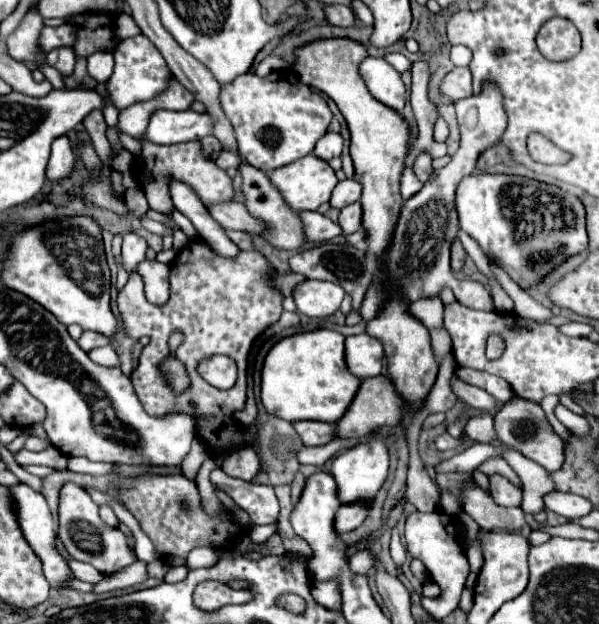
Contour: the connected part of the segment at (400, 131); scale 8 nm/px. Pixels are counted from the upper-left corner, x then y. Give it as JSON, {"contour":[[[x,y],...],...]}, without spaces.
{"contour":[[[330,37],[316,39],[294,51],[296,61],[292,69],[298,73],[300,81],[320,93],[326,93],[344,115],[350,129],[350,157],[354,161],[354,179],[362,185],[362,227],[368,231],[368,257],[378,261],[380,255],[390,245],[396,219],[400,215],[400,175],[404,169],[404,159],[410,149],[410,125],[402,113],[380,103],[368,91],[362,75],[358,73],[360,63],[368,57],[368,45],[350,37]]]}

